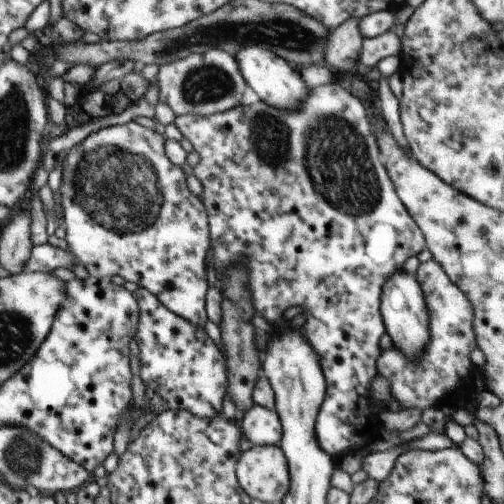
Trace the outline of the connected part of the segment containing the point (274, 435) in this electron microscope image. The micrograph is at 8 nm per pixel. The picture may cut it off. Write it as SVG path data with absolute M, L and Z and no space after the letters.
M254 404L241 422L243 435L255 446L278 445L282 437L281 423L274 409Z

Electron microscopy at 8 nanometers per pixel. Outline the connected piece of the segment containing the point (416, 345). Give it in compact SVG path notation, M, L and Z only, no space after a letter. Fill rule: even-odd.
M405 270L396 271L382 286L380 296L380 313L386 333L390 335L393 345L411 359L419 357L429 342L429 315L421 293L420 284L414 274Z

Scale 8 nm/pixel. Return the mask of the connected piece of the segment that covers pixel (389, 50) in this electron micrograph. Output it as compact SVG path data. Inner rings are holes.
M394 30L373 38L364 39L356 69L359 72L364 69L374 69L382 59L389 56L400 56L401 40Z

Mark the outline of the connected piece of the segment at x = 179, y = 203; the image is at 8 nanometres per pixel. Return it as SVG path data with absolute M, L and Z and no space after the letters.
M128 122L122 126L110 126L102 128L96 133L90 134L85 140L76 144L67 152L62 168L62 183L60 188L61 206L63 214L62 227L66 231L68 250L74 257L86 267L88 273L94 277L112 277L114 275L124 278L125 281L134 282L138 287L150 292L165 308L174 312L178 317L186 320L194 327L204 329L209 322L206 312L206 295L210 287L210 275L207 273L206 254L211 250L209 225L207 213L200 198L196 197L187 188L187 182L182 169L167 160L164 142L166 138L154 130L144 128L136 122Z

